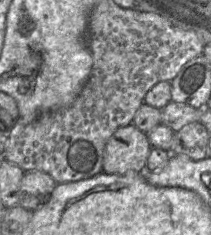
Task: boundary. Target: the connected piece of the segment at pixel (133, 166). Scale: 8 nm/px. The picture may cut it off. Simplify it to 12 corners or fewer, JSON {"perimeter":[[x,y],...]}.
{"perimeter":[[133,123],[106,143],[103,172],[145,173],[151,148]]}

